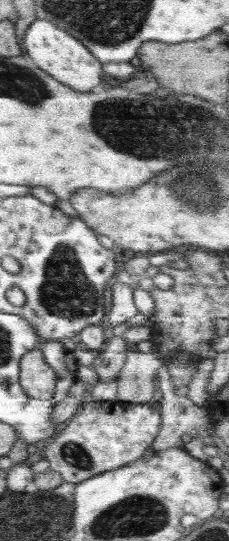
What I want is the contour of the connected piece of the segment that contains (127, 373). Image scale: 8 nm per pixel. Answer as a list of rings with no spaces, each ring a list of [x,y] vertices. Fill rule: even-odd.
[[[127,346],[125,363],[115,379],[119,388],[117,401],[133,404],[148,404],[154,397],[155,386],[157,384],[156,371],[163,369],[164,365],[164,358],[158,352],[144,353],[139,350],[131,350]]]

